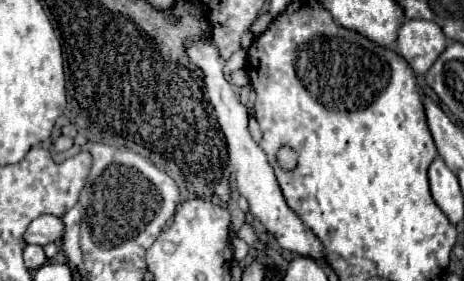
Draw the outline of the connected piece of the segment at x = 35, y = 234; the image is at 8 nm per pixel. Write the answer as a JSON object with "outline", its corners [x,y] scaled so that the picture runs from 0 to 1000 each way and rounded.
{"outline":[[[93,762],[84,776],[75,776],[58,826],[50,833],[50,861],[54,868],[84,868],[97,875],[106,861],[123,861],[136,840],[136,790],[123,769],[106,769]]]}

